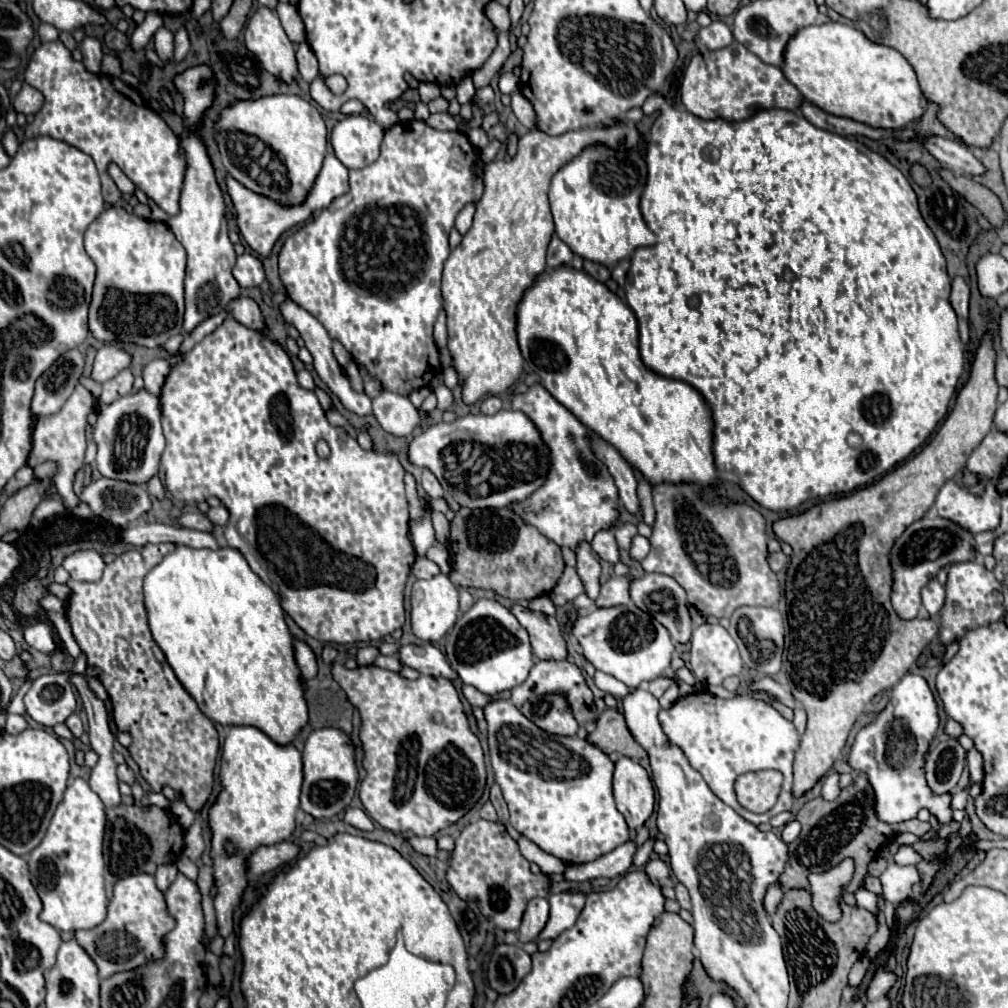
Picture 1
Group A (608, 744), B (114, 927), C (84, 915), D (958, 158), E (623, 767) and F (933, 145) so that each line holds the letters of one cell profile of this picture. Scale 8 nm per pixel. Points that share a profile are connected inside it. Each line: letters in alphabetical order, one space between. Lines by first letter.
A
B
C
D F
E

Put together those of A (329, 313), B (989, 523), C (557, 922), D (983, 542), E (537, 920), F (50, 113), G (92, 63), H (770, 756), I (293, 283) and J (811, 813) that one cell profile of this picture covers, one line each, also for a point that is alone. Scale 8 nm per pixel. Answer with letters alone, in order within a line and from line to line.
A I
B
C
D
E
F
G
H
J

